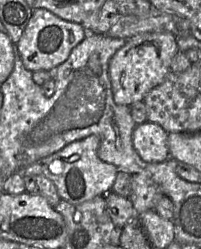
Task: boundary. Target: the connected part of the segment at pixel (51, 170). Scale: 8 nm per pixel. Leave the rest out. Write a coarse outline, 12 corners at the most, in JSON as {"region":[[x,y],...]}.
{"region":[[92,134],[17,171],[79,204],[111,191],[118,169]]}

